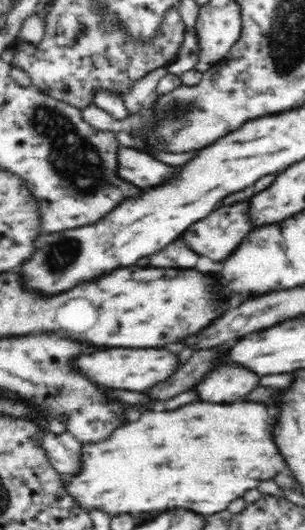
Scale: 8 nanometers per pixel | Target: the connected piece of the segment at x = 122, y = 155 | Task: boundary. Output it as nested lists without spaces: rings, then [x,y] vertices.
[[[120,147],[117,153],[118,178],[149,190],[169,180],[179,167],[164,164],[147,152],[136,148]]]

